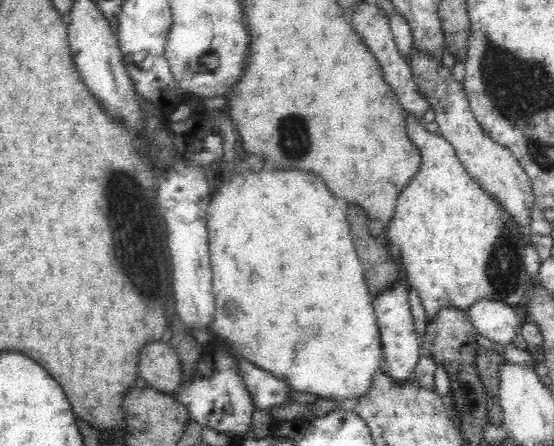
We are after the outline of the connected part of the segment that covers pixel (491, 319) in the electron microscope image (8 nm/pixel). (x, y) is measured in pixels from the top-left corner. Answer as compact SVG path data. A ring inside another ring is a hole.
M477 297L467 314L473 329L486 339L502 345L513 343L521 325L515 308L488 297Z

